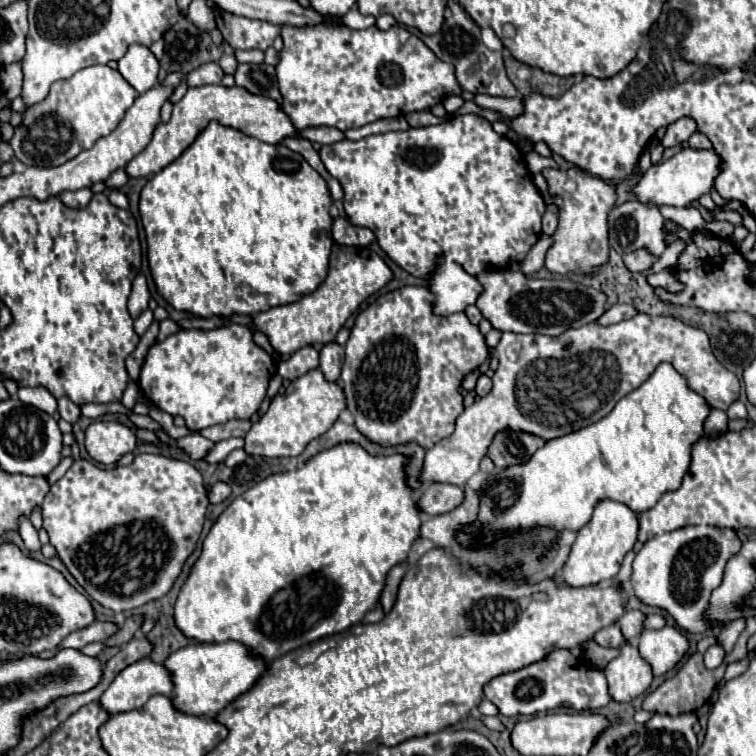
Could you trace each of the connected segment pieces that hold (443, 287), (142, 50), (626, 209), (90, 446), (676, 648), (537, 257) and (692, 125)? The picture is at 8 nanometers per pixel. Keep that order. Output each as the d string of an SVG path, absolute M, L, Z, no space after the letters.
M438 256L434 272L428 276L428 290L434 296L432 312L436 316L450 316L464 312L464 308L470 304L476 304L482 284L460 264Z
M130 44L126 54L122 56L122 60L118 60L120 74L140 94L158 82L158 68L160 68L158 60L142 44Z
M638 200L616 206L610 216L610 246L618 254L628 254L638 248L646 248L660 256L666 248L664 242L664 218L658 206L644 206Z
M92 422L86 428L86 450L100 464L116 464L118 458L136 448L134 432L120 422Z
M664 626L660 630L642 630L638 636L638 652L652 666L654 676L670 672L688 650L688 640L678 628Z
M540 236L540 240L534 244L534 248L528 252L524 264L522 264L522 272L528 276L532 272L538 272L544 266L544 254L552 244L552 236Z
M680 118L680 122L672 122L666 128L666 134L662 138L662 146L670 148L676 144L684 144L694 132L696 132L696 122L692 118Z

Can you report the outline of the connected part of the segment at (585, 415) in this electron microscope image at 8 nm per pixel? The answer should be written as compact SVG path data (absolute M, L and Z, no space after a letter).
M636 314L634 318L622 320L612 326L586 324L582 328L564 332L556 338L542 334L504 332L496 346L496 356L500 360L500 366L492 376L494 388L484 398L474 402L470 408L464 408L464 412L456 420L456 430L452 432L452 436L442 438L438 444L434 444L434 448L426 450L424 466L420 472L420 480L424 484L432 480L464 486L478 472L480 460L486 456L486 450L494 434L500 430L522 430L536 434L544 440L552 440L602 420L620 398L624 398L628 392L636 390L642 382L646 382L646 378L656 370L660 362L670 362L692 386L692 390L698 392L710 404L710 408L726 412L728 406L734 400L738 400L740 394L738 378L732 372L728 372L722 364L718 364L718 360L712 354L712 346L706 332L666 316Z

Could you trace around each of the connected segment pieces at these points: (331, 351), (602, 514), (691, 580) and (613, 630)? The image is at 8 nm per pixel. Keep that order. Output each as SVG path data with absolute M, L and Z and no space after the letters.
M330 342L322 348L320 352L320 372L326 376L326 380L330 382L340 382L340 370L342 370L342 356L344 356L344 348L336 342Z
M614 500L600 502L594 510L592 520L578 532L572 552L566 564L562 566L560 580L572 588L594 586L602 580L612 580L618 574L626 552L632 550L636 536L638 536L638 518L628 506Z
M688 526L654 536L632 562L630 586L642 604L666 610L680 630L702 634L714 626L710 620L702 620L702 612L710 604L710 592L722 582L726 560L736 556L740 546L742 542L734 530L716 526Z
M610 624L610 626L602 628L602 630L598 630L598 632L594 634L594 640L596 640L600 646L612 646L612 648L614 648L614 646L620 646L620 644L624 642L624 636L622 636L618 624Z

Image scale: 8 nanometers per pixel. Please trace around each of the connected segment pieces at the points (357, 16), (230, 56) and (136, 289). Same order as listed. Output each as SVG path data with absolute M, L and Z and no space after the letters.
M350 10L346 16L344 16L344 24L346 26L350 26L350 28L354 28L354 30L360 30L360 28L370 28L374 22L376 22L376 18L374 16L364 16L364 14L360 14L358 10Z
M226 46L226 48L224 48L224 56L220 58L220 62L218 62L218 64L222 66L222 70L224 70L226 74L234 74L234 72L236 72L238 62L236 62L236 58L234 58L234 50L232 50L230 46Z
M138 274L132 282L132 292L128 298L128 312L132 318L138 318L146 308L148 308L148 300L150 300L150 292L146 286L146 278L142 274Z

